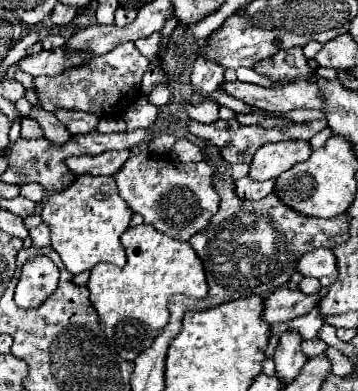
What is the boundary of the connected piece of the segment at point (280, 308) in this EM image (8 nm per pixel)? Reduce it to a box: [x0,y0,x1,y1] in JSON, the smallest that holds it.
[264,286,320,324]

